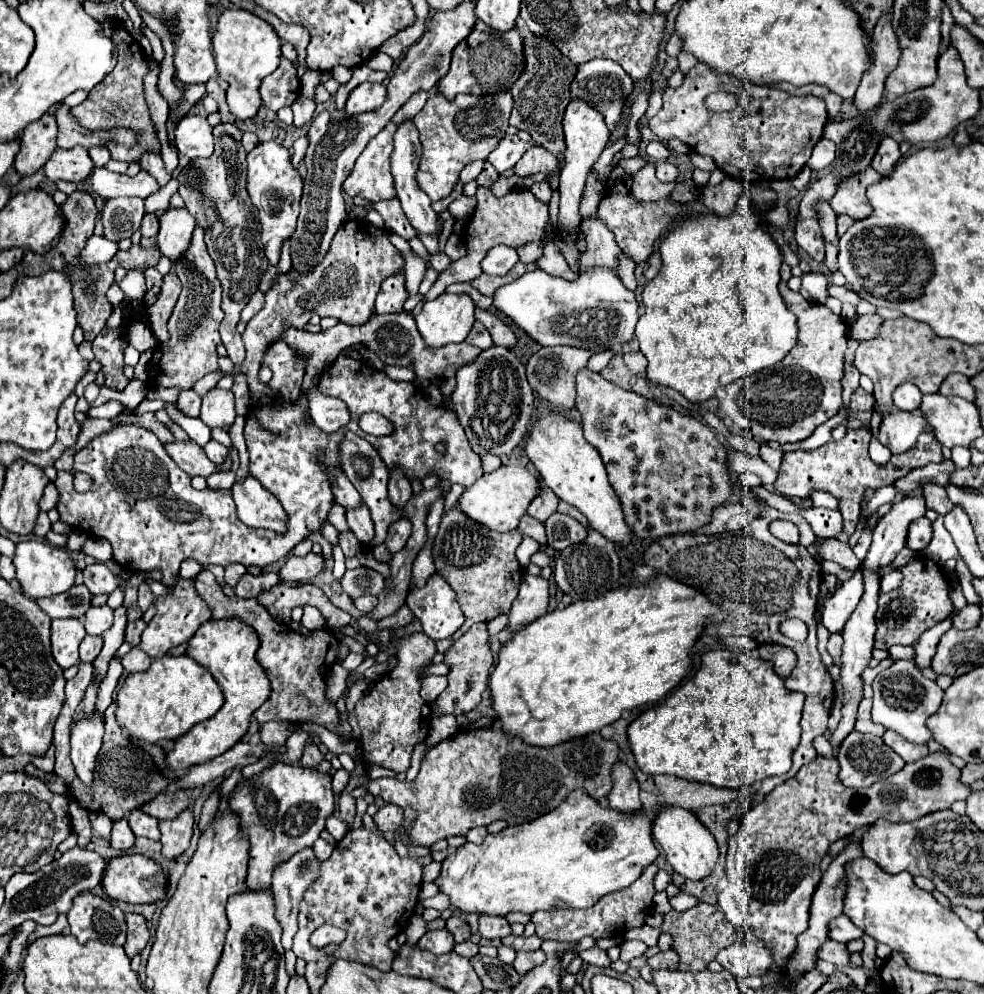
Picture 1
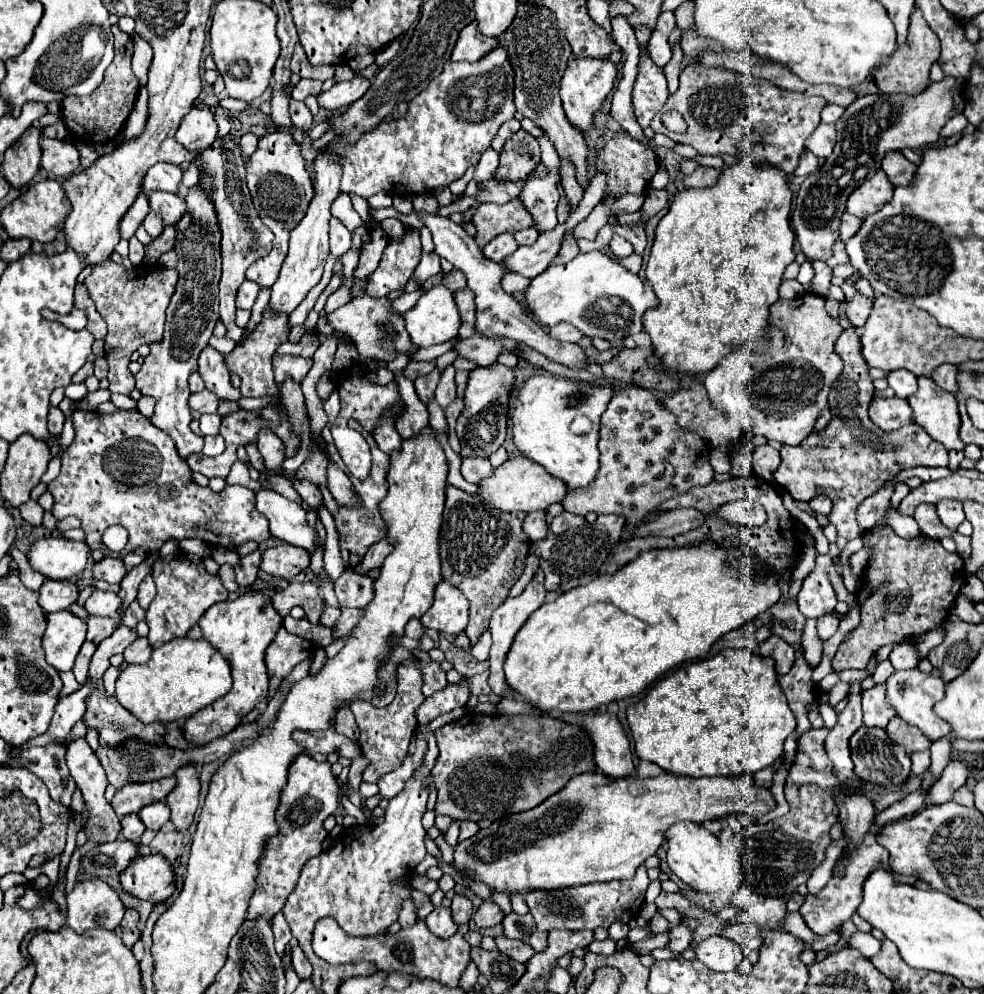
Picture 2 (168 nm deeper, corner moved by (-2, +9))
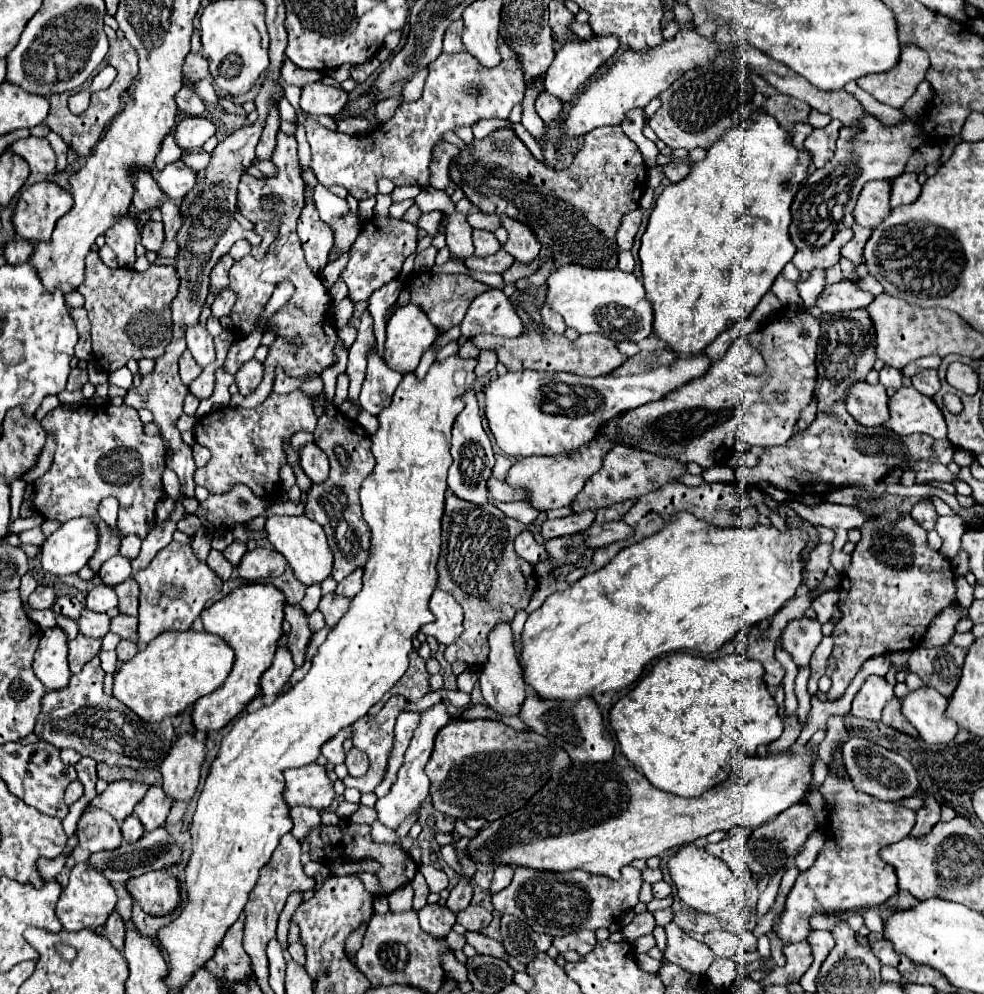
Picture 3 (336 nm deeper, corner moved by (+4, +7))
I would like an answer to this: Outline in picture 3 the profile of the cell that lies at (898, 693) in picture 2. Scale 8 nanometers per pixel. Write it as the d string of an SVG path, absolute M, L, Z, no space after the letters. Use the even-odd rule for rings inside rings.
M929 687L911 691L901 699L903 715L915 725L927 743L951 743L957 735L957 723L945 719L947 705L949 701Z

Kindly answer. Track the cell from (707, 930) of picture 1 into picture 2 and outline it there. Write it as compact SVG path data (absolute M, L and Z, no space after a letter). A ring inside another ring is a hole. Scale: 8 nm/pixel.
M663 893L657 897L655 901L661 909L677 909L683 917L683 923L693 931L693 943L691 947L695 949L703 939L711 937L711 935L719 935L723 929L729 927L727 921L723 921L721 917L717 917L715 913L703 909L701 905L689 901L685 895L681 893Z

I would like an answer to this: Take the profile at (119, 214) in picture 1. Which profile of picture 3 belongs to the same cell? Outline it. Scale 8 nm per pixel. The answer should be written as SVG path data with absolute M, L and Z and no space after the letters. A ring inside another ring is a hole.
M115 223L115 227L105 233L105 239L107 245L117 253L119 267L133 269L133 263L137 259L135 243L139 241L135 239L135 227L131 227L131 223Z

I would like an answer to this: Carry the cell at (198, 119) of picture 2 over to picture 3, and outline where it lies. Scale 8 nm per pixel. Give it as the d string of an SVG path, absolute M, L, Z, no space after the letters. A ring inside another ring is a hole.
M185 117L175 131L177 145L185 151L201 147L213 135L215 135L215 125L205 117Z

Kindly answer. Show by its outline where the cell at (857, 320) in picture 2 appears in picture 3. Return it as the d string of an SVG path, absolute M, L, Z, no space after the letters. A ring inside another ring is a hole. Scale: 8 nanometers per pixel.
M839 281L833 285L825 285L823 293L817 299L817 307L823 313L835 313L835 311L867 307L873 299L875 295L871 295L869 291L861 291L849 281Z

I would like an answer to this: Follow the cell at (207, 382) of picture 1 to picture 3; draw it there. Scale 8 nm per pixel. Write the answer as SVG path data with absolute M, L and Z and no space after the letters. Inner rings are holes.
M257 359L243 363L243 367L235 375L235 381L239 385L239 393L241 395L253 393L257 389L257 385L261 383L261 377L263 377L263 365Z

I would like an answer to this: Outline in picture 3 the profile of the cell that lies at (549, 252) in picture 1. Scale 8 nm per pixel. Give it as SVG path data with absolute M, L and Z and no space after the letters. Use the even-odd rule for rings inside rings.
M497 251L491 257L475 257L471 255L465 261L469 271L485 271L485 273L503 273L505 269L509 269L513 265L511 255L507 255L505 251Z

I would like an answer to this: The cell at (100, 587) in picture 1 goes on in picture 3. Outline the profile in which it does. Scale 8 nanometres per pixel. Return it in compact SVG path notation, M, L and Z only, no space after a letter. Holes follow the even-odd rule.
M115 555L101 565L99 577L105 585L115 587L115 585L123 583L127 577L131 577L131 561L123 555Z

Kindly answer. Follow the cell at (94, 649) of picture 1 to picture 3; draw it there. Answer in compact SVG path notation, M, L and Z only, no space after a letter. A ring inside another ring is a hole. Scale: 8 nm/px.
M83 609L77 625L79 625L79 631L87 637L101 639L109 633L109 617L105 613L95 613L95 611Z

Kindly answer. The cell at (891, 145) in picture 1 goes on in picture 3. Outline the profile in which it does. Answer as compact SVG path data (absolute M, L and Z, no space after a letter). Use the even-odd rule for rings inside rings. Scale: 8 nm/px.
M903 173L903 175L899 175L899 179L893 179L893 183L895 183L895 187L891 189L891 207L893 209L899 205L909 205L921 195L921 185L917 183L915 173Z

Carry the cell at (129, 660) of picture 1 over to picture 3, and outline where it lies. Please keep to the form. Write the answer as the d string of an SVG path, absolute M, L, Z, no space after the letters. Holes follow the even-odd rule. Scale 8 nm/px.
M121 641L121 643L117 645L115 653L117 653L117 661L119 661L119 663L125 663L125 661L129 661L129 659L135 657L137 645L131 643L131 641Z

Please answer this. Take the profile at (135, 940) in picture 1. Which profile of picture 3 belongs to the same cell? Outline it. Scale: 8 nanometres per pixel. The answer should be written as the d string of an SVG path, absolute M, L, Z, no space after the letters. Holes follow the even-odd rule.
M111 913L109 919L105 921L105 925L101 925L99 929L95 929L97 935L103 935L111 941L111 945L119 951L123 951L123 941L125 941L125 923L119 917L119 913Z

